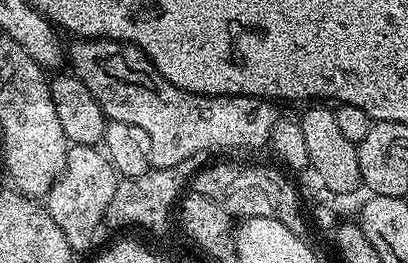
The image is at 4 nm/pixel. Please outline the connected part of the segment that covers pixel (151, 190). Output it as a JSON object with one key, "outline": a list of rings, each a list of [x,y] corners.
{"outline":[[[207,154],[186,156],[186,160],[178,164],[170,164],[170,168],[155,167],[146,171],[142,176],[133,178],[120,178],[118,188],[110,199],[107,225],[112,226],[137,226],[148,234],[164,234],[168,225],[173,225],[174,211],[178,203],[189,189],[190,183],[196,173],[209,165],[210,158]]]}

